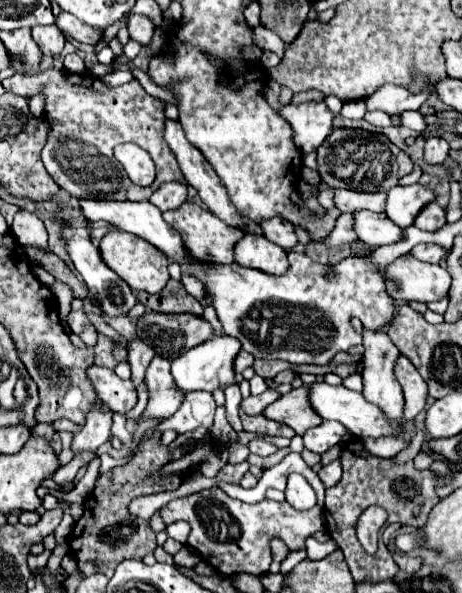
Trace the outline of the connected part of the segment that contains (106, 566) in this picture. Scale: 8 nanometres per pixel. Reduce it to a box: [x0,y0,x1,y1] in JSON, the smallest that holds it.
[67,436,167,576]

